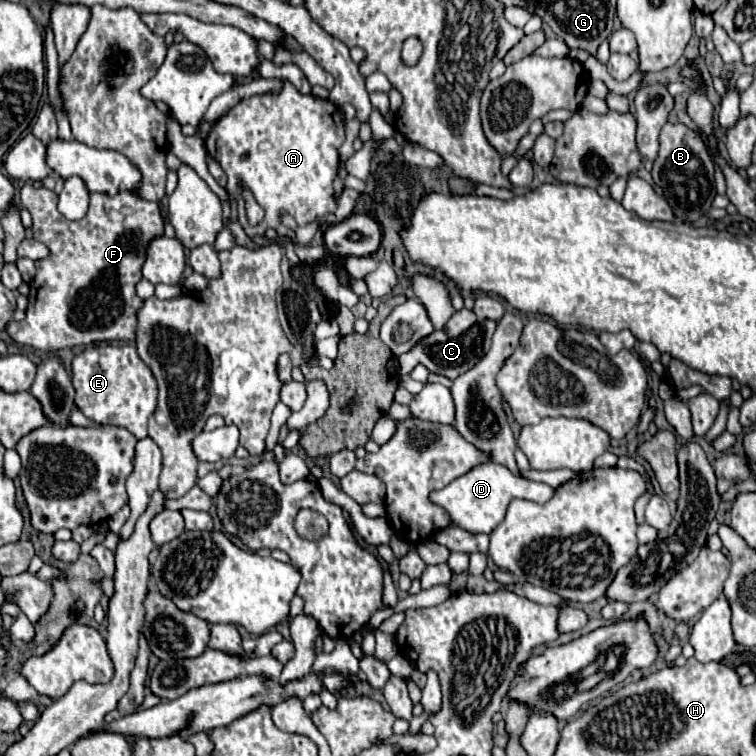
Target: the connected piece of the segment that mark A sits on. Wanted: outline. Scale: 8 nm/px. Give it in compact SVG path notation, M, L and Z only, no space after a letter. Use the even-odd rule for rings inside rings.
M284 83L278 93L264 93L264 95L252 95L248 99L238 101L228 113L224 113L214 127L210 129L204 147L210 157L214 157L224 173L228 175L228 191L238 201L238 221L244 227L248 235L264 233L268 227L274 227L280 233L280 215L288 213L296 219L300 227L306 223L332 213L336 209L334 189L332 181L338 171L338 149L344 141L344 113L338 105L334 105L330 99L322 99L316 95L302 95L292 83ZM248 189L258 205L264 209L264 219L252 227L246 217L246 203L242 197L242 191Z

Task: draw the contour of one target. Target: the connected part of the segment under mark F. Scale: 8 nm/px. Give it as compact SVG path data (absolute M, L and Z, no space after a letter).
M24 185L20 189L20 201L32 213L34 239L42 241L50 249L50 257L46 257L46 261L36 261L36 277L30 285L26 319L10 321L10 337L16 343L44 351L84 347L102 341L134 341L136 311L142 307L134 287L142 279L142 257L150 237L164 233L164 219L158 203L146 201L134 193L118 193L114 197L92 193L86 217L80 221L68 221L58 213L58 195L46 187L36 189L34 185Z

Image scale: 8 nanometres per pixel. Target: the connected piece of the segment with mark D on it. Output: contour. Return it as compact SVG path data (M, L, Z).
M480 463L474 469L470 469L466 475L454 479L450 485L446 485L440 491L430 493L430 501L444 507L452 523L456 527L462 527L470 533L490 533L496 525L502 523L506 515L506 507L512 499L526 499L534 503L546 503L554 495L554 489L546 483L536 483L524 477L516 477L508 467L500 463Z

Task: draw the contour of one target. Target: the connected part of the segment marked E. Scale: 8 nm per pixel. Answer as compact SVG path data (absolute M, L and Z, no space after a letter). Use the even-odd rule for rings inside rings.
M94 345L84 349L72 361L72 383L76 389L76 407L94 423L126 427L136 439L148 435L148 417L156 409L156 381L150 369L138 357L134 345Z

